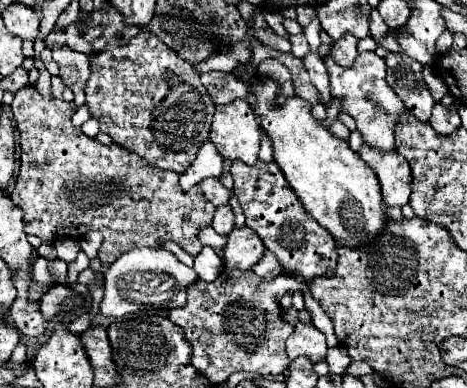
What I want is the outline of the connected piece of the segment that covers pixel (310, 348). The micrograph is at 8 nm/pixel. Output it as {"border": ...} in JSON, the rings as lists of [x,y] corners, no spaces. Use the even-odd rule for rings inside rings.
{"border":[[[297,323],[295,333],[287,341],[289,359],[305,355],[311,363],[319,363],[327,357],[327,349],[329,347],[325,343],[325,335],[317,327],[305,323]]]}

